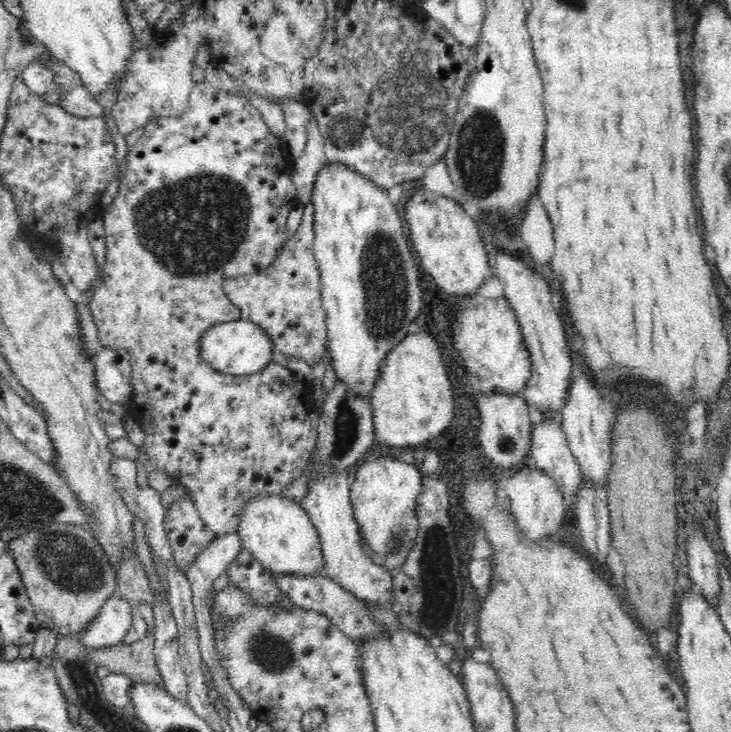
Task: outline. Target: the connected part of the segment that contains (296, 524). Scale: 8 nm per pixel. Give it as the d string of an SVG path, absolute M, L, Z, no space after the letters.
M256 495L247 500L236 532L241 548L247 550L272 572L294 575L324 575L325 558L319 532L307 510L282 495Z

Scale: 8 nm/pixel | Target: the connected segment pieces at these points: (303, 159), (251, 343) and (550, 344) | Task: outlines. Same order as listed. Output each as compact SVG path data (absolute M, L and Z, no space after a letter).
M313 113L310 116L310 127L306 132L307 145L302 154L295 159L294 168L292 168L292 183L296 187L296 197L302 206L311 202L316 176L328 162L324 137L321 135Z
M238 319L211 326L201 336L200 356L222 374L253 375L272 362L275 346L271 338L254 322Z
M498 251L495 276L503 284L504 297L516 313L527 346L532 374L525 388L525 398L544 417L561 422L561 410L567 399L567 388L572 374L575 356L569 349L561 318L554 311L548 279L534 268L526 266L518 256Z

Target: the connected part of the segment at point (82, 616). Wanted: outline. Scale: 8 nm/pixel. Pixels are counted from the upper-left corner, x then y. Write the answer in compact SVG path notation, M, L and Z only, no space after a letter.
M52 523L10 539L7 541L7 551L16 563L41 626L56 631L60 636L80 634L81 630L100 612L104 602L116 596L116 570L111 567L107 554L85 526Z

